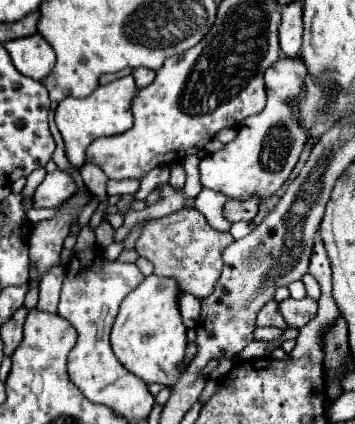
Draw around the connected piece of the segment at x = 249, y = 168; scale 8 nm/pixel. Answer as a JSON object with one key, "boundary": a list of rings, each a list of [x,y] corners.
{"boundary":[[[283,56],[265,72],[267,106],[263,112],[241,122],[239,134],[233,142],[201,160],[199,178],[203,188],[221,192],[233,200],[249,200],[251,196],[267,200],[285,184],[305,146],[305,132],[291,118],[291,102],[301,94],[305,72],[301,58],[289,60]]]}

